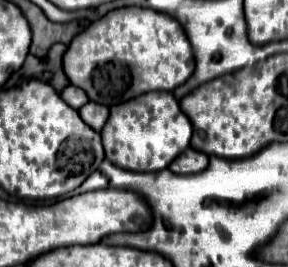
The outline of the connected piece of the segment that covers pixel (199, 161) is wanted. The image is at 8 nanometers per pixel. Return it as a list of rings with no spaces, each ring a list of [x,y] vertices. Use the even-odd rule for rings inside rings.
[[[187,148],[169,164],[169,170],[175,174],[195,174],[205,170],[207,164],[209,158],[203,152],[197,152],[195,148]]]

